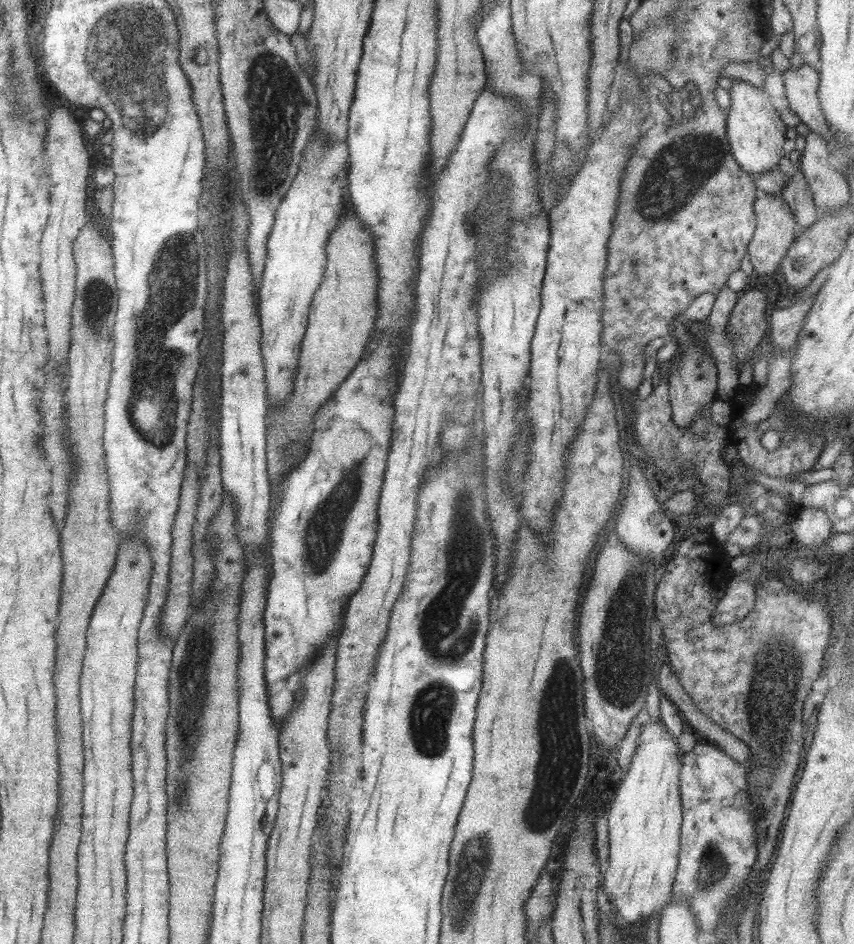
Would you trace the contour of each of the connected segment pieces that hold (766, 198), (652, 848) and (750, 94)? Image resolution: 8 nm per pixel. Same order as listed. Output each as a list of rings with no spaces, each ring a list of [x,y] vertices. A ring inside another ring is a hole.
[[[766,193],[762,197],[756,198],[753,207],[757,224],[754,236],[748,246],[748,252],[756,273],[764,277],[767,274],[772,274],[781,265],[790,244],[798,238],[800,226],[781,195]]]
[[[647,721],[642,725],[640,743],[632,755],[629,770],[614,796],[609,817],[609,867],[601,876],[600,898],[612,904],[615,913],[628,924],[639,924],[662,914],[672,897],[679,865],[680,832],[682,826],[682,797],[678,784],[682,756],[678,739],[668,731],[662,721]]]
[[[736,80],[728,92],[731,102],[727,108],[727,135],[736,162],[751,176],[778,167],[780,160],[784,158],[782,146],[789,126],[782,122],[782,117],[770,101],[770,96],[761,88],[741,80]]]

